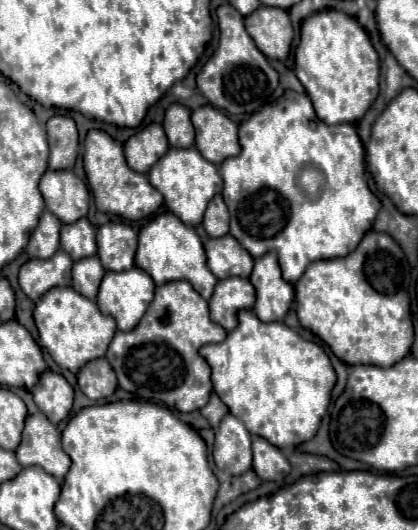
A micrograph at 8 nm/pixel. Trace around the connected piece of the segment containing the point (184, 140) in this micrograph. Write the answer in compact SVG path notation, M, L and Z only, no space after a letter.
M170 105L164 115L164 131L170 147L192 147L194 127L190 123L190 109L184 105Z

